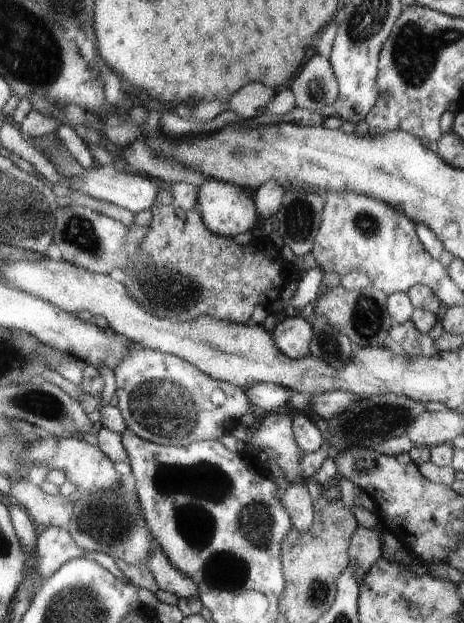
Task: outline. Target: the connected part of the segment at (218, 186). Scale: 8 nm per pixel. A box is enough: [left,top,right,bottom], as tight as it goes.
[194,179,259,238]

